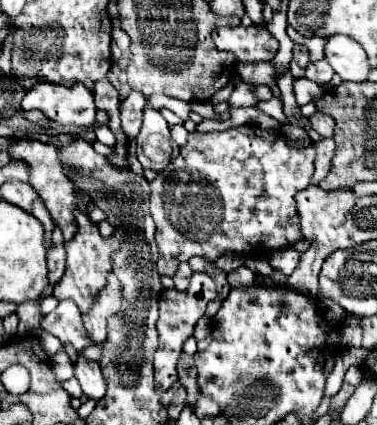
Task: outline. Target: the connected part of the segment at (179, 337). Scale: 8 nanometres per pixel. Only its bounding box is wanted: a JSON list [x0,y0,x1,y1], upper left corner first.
[153,273,215,391]

